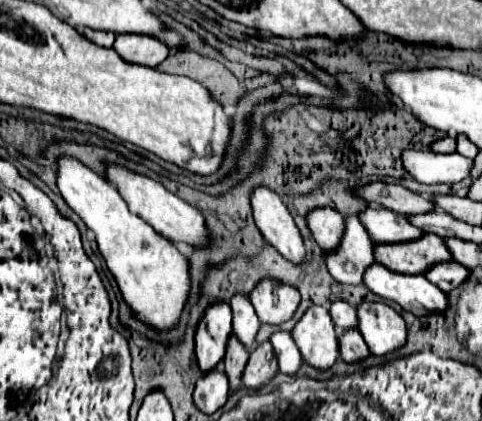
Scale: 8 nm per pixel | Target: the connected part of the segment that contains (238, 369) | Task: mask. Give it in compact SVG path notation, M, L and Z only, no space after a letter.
M231 336L229 344L227 344L227 354L225 354L225 360L223 360L223 368L225 368L225 374L229 378L231 392L237 392L237 390L243 388L241 372L245 370L247 360L249 360L247 348L235 336Z

